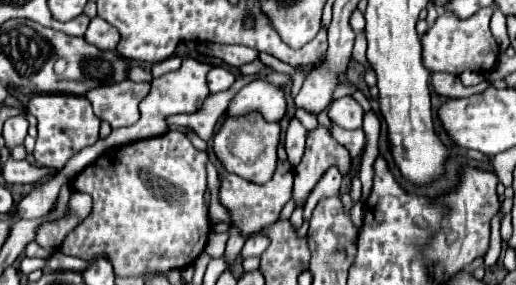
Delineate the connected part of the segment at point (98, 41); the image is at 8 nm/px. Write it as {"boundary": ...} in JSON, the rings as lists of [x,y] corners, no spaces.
{"boundary":[[[94,17],[90,21],[90,27],[84,39],[102,51],[108,51],[108,49],[114,49],[118,43],[118,29],[114,29],[110,23],[102,21],[100,17]]]}

